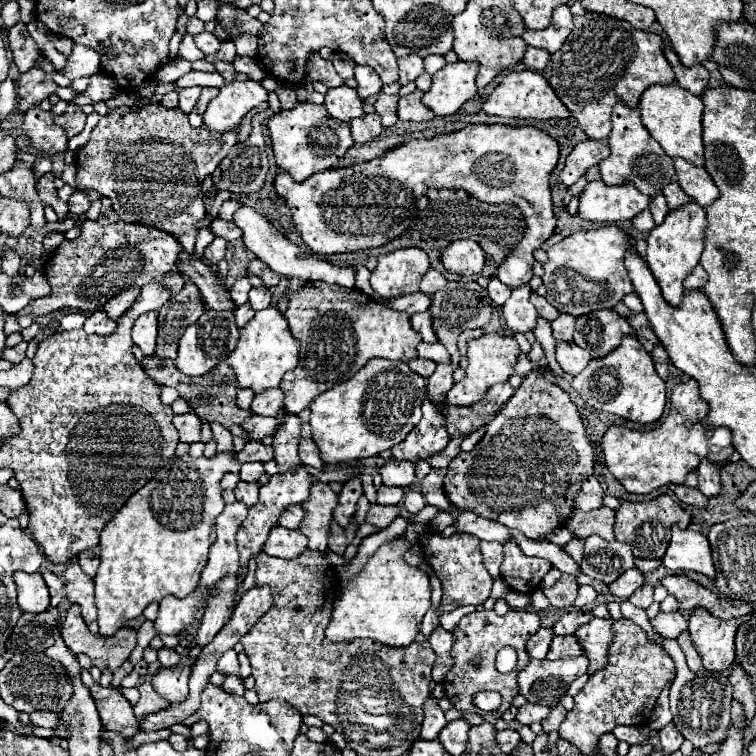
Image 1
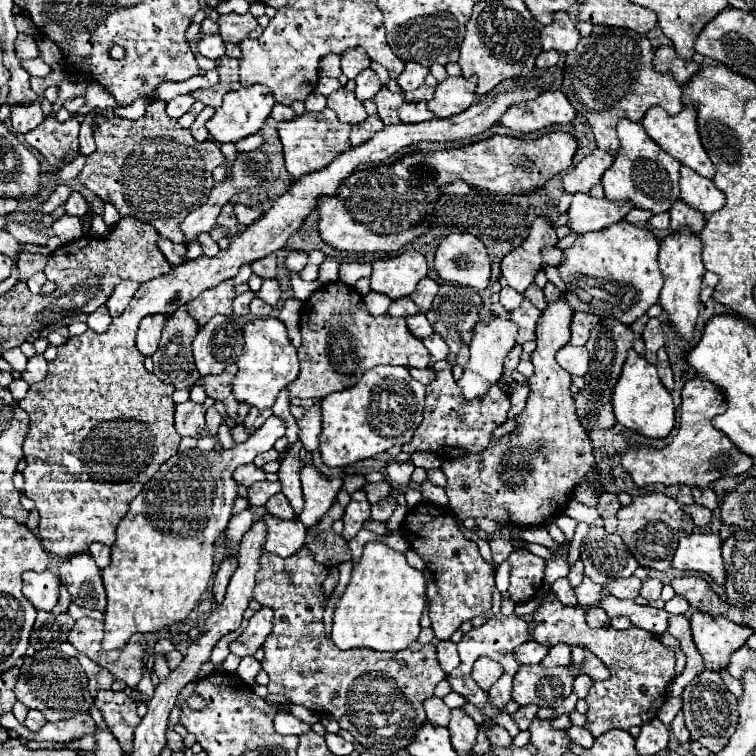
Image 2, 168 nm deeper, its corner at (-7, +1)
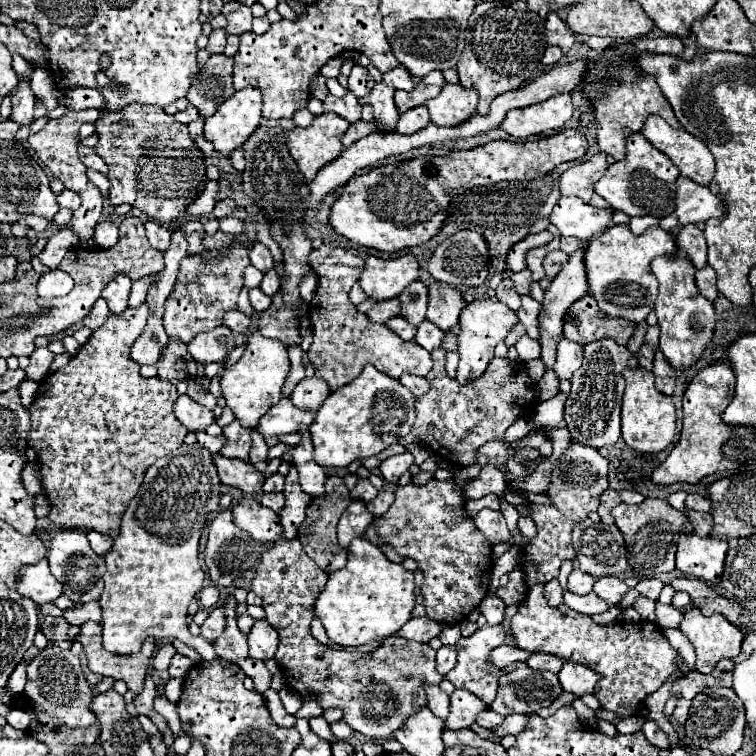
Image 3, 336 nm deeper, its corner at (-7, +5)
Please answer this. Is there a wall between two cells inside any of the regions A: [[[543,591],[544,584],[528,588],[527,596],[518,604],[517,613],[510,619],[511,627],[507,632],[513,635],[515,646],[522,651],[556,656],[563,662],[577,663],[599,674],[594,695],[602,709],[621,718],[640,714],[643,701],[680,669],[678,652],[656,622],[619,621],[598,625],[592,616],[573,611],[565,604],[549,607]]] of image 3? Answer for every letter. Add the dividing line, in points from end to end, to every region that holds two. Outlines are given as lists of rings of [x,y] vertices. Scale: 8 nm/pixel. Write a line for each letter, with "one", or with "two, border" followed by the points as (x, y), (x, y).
A: one

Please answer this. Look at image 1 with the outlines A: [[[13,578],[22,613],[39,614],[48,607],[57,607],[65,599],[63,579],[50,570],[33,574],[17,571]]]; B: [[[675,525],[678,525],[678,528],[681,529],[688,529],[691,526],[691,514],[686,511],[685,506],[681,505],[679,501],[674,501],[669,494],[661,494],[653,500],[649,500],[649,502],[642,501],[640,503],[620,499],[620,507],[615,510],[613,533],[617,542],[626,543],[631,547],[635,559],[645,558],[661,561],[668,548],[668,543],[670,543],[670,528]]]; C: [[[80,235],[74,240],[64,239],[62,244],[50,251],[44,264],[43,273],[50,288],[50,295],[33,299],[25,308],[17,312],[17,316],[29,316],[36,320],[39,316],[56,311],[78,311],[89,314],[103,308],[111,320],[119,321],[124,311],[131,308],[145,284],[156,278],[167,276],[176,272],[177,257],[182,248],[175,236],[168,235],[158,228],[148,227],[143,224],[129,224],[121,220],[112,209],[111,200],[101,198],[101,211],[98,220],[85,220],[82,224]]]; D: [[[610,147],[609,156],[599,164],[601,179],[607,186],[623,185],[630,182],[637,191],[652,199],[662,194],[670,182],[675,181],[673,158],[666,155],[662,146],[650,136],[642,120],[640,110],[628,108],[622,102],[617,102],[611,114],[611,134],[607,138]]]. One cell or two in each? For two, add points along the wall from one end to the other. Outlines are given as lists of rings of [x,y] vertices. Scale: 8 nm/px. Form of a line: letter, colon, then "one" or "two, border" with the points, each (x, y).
A: two, border (41, 571), (41, 577), (48, 588), (50, 606)
B: one
C: two, border (140, 288), (130, 286), (116, 293), (103, 307)
D: one

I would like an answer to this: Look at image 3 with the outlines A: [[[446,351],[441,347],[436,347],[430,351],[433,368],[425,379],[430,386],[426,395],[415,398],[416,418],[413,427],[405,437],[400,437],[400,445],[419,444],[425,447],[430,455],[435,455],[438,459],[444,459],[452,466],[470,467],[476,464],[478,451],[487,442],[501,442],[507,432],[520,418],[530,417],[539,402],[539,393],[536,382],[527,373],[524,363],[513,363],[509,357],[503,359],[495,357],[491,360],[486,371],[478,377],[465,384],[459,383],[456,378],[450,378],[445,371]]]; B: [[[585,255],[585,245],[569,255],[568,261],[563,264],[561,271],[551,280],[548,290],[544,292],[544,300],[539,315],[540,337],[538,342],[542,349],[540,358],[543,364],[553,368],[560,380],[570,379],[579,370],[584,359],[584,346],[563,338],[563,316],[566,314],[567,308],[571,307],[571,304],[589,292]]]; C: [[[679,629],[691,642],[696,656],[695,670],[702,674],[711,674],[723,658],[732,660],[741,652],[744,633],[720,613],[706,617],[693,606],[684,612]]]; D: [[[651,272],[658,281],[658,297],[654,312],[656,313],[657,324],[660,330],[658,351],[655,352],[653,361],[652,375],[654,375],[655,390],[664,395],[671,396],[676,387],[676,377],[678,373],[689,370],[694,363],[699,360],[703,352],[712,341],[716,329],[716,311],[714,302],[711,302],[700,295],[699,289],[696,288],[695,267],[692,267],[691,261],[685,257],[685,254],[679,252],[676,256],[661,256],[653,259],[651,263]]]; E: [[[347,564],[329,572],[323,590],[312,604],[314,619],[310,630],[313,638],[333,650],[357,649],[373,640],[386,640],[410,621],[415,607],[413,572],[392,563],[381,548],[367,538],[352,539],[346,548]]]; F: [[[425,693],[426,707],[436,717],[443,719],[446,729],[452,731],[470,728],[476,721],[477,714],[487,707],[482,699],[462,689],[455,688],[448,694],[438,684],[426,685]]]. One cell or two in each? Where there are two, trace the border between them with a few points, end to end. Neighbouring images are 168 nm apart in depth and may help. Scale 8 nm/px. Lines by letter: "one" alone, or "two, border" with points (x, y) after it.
A: one
B: two, border (562, 338), (556, 343), (555, 359), (552, 367)
C: one
D: two, border (658, 350), (667, 362), (677, 374)
E: two, border (314, 618), (320, 622), (327, 636), (344, 648)
F: two, border (450, 694), (449, 712), (446, 720)

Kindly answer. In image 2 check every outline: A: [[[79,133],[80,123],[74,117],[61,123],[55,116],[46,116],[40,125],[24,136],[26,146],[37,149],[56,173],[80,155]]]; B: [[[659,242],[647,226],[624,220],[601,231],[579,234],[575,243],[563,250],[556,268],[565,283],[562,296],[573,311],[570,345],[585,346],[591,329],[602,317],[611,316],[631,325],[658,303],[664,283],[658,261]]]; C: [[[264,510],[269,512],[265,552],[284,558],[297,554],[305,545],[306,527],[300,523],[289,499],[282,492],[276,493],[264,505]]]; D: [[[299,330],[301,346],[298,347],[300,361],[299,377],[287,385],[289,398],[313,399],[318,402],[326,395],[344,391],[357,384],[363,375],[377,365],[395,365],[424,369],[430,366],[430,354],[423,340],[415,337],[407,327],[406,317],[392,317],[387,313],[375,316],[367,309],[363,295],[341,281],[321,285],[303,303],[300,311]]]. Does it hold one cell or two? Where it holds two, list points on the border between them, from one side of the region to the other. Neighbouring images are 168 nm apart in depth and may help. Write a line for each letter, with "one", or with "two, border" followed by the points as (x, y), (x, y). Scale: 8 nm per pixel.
A: one
B: two, border (573, 312), (591, 312), (599, 318)
C: two, border (269, 514), (281, 519), (291, 520), (297, 518)
D: one

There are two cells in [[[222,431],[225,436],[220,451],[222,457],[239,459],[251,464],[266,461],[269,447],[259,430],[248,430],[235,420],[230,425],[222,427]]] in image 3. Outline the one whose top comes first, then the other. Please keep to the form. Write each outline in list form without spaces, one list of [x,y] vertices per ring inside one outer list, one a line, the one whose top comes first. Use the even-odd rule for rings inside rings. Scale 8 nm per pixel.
[[[239,421],[222,427],[225,436],[224,445],[220,451],[226,459],[239,459],[245,463],[250,462],[251,432],[243,427]]]
[[[252,430],[251,432],[251,448],[250,448],[250,462],[256,464],[258,462],[266,461],[269,447],[267,447],[264,436],[261,436],[259,430]]]

